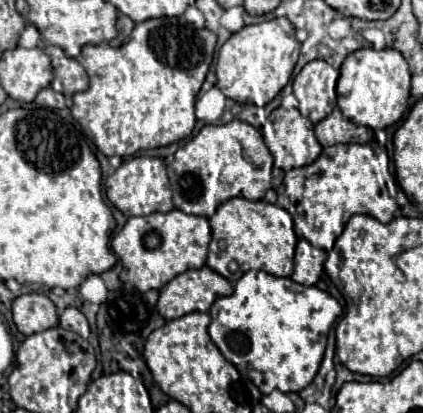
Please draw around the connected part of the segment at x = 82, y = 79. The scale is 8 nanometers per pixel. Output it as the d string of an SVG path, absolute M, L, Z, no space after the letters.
M49 45L45 47L45 53L51 57L51 65L53 65L54 79L51 83L51 88L71 97L79 91L87 91L89 89L89 77L85 73L85 69L71 57L67 57L63 53L61 47Z

